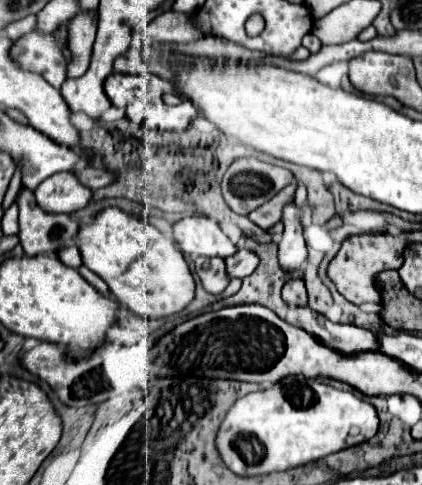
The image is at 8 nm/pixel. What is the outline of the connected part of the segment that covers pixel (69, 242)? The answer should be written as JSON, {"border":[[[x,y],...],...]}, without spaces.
{"border":[[[21,188],[17,196],[17,206],[19,206],[19,240],[27,256],[37,256],[43,252],[57,252],[59,248],[73,246],[75,236],[77,236],[77,222],[69,220],[67,214],[51,214],[43,212],[39,204],[35,202],[35,196],[29,188]]]}

